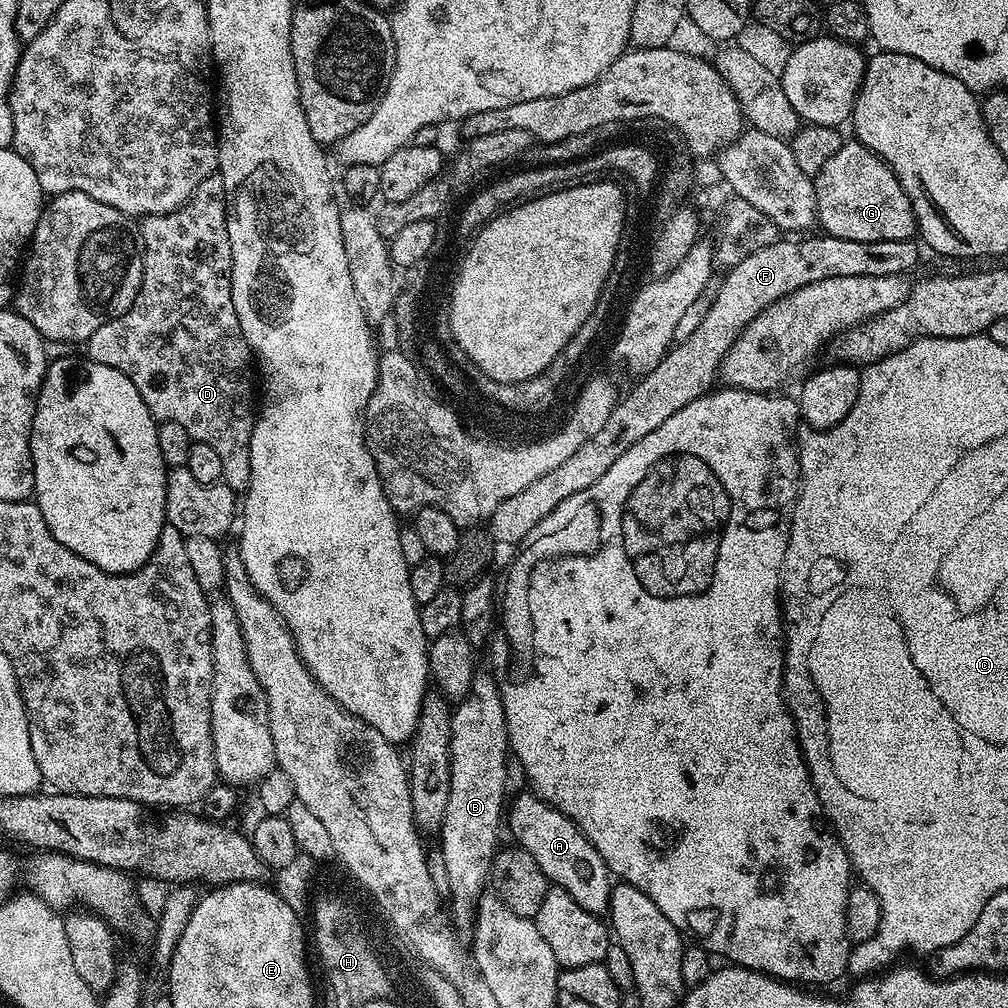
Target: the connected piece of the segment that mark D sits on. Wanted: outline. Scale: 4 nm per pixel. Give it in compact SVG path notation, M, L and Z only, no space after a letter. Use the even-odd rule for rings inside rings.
M218 174L206 178L202 182L202 186L194 192L189 200L170 214L143 217L140 233L144 239L144 281L140 287L140 294L130 306L130 310L126 310L126 314L106 322L106 326L98 326L98 330L94 330L94 334L86 342L87 359L98 362L102 366L114 366L114 370L126 374L126 378L130 378L130 382L134 382L134 386L138 386L138 394L142 394L150 414L157 422L165 420L178 422L178 426L184 427L191 434L195 443L212 447L218 454L218 458L222 458L223 483L227 484L237 494L247 493L248 484L251 482L250 438L258 415L258 392L256 396L255 390L252 389L252 372L254 376L252 349L248 347L244 332L238 322L238 314L234 310L232 251L230 250L230 234L228 233L228 195L226 194L224 179Z

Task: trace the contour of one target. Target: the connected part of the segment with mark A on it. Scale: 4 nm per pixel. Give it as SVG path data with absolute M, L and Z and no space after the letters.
M525 790L516 801L506 808L506 828L512 831L517 845L528 851L541 867L542 874L555 887L566 890L582 910L603 917L610 909L614 877L609 872L602 854L594 850L592 843L582 834L582 830L566 814L541 800L535 792Z

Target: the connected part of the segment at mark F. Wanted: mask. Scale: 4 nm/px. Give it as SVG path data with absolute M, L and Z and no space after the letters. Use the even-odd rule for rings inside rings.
M827 234L809 235L807 238L781 238L762 250L754 250L750 258L742 258L734 267L727 269L720 293L715 293L702 326L668 349L654 370L645 372L635 381L628 393L619 397L616 409L606 418L602 430L594 434L562 466L542 474L538 482L526 486L522 494L514 494L494 510L490 518L490 535L497 545L516 544L527 541L530 530L538 526L558 505L574 494L594 486L634 442L642 442L646 434L658 430L670 414L678 414L682 406L690 406L700 396L713 391L716 375L724 364L724 355L736 344L754 318L762 314L774 302L784 299L802 286L822 282L835 276L904 276L920 260L917 241L895 240L894 242L850 242L846 238L834 238ZM808 239L809 240L804 240ZM800 240L800 241L796 241Z

